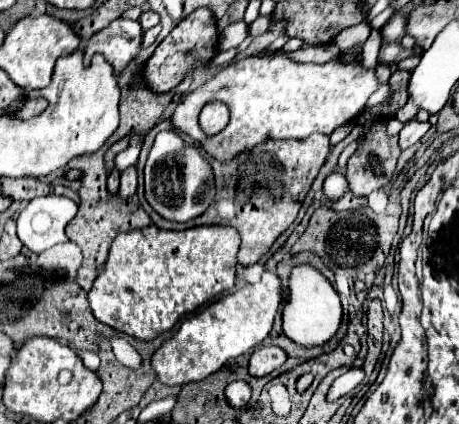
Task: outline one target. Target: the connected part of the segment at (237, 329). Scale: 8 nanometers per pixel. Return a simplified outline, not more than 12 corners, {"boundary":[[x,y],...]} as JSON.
{"boundary":[[281,281],[213,301],[155,351],[165,385],[213,375],[263,343]]}

